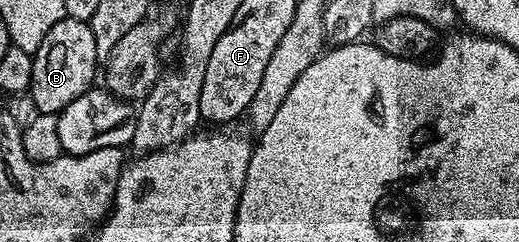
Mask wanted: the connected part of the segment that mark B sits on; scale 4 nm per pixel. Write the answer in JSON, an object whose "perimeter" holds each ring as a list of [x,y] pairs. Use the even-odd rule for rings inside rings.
{"perimeter":[[[68,17],[57,21],[57,25],[53,25],[53,29],[49,29],[49,33],[45,33],[45,41],[41,41],[41,49],[37,49],[31,61],[31,85],[29,88],[29,96],[35,102],[34,110],[40,115],[58,115],[65,109],[65,105],[69,105],[69,101],[73,101],[77,97],[81,97],[81,93],[92,90],[94,79],[97,79],[97,71],[95,75],[95,66],[100,66],[101,61],[97,57],[97,45],[93,41],[93,33],[91,32],[90,22],[74,17]]]}

